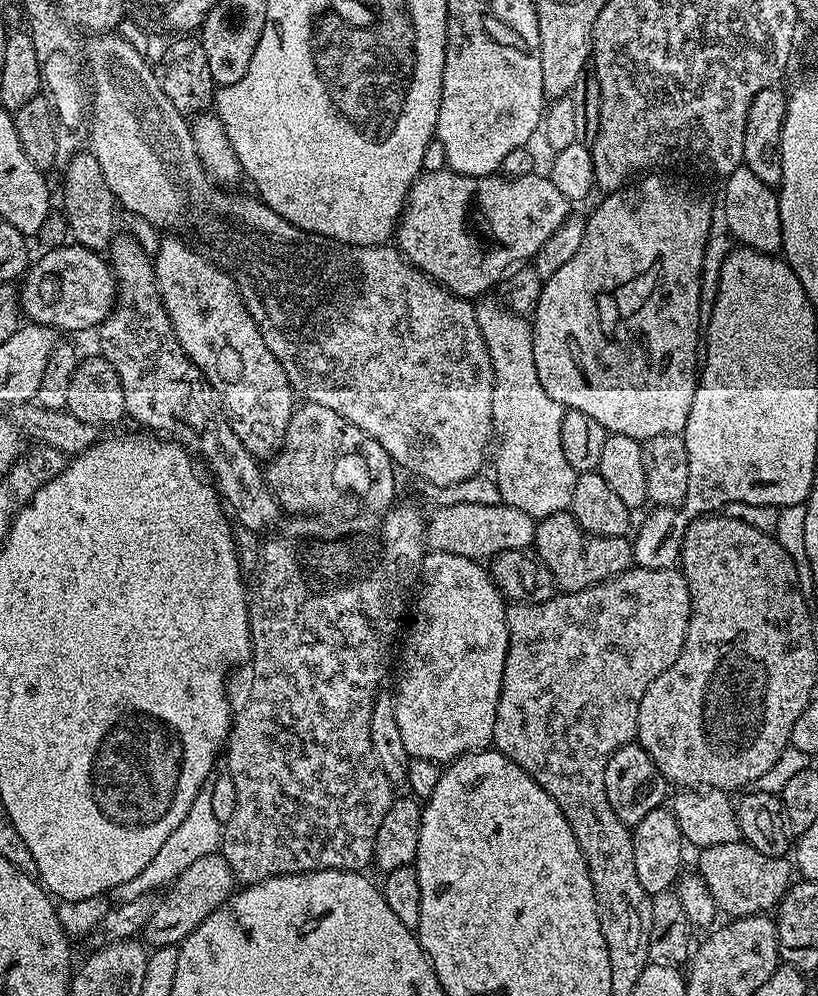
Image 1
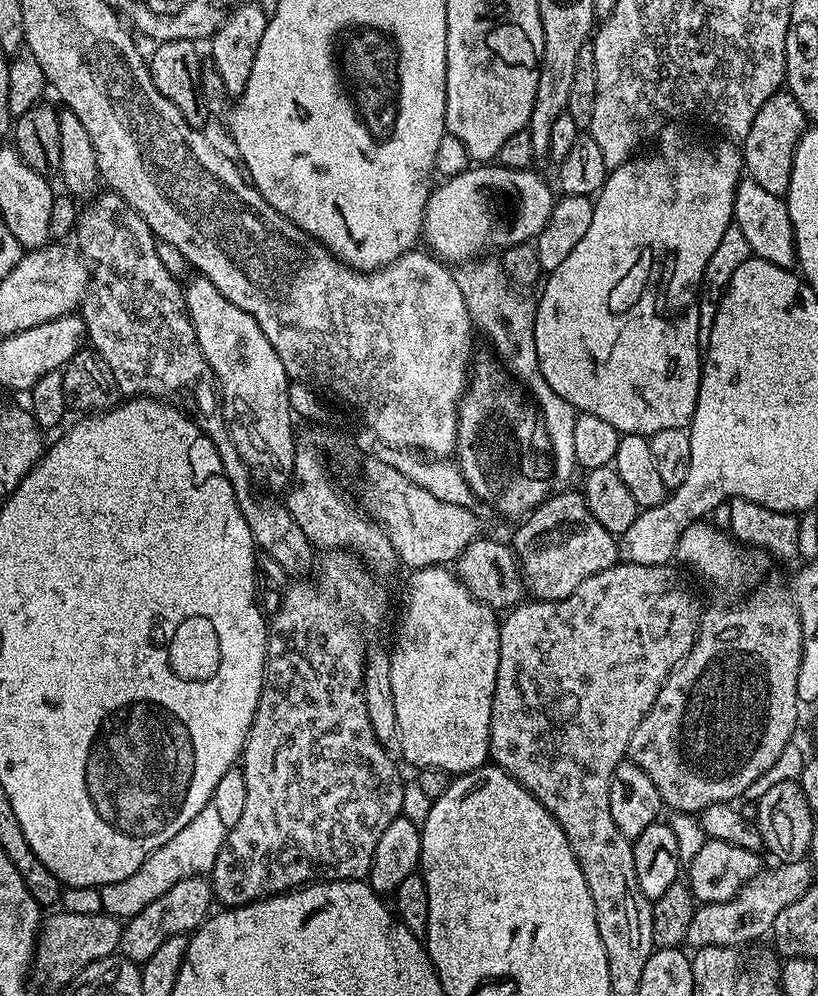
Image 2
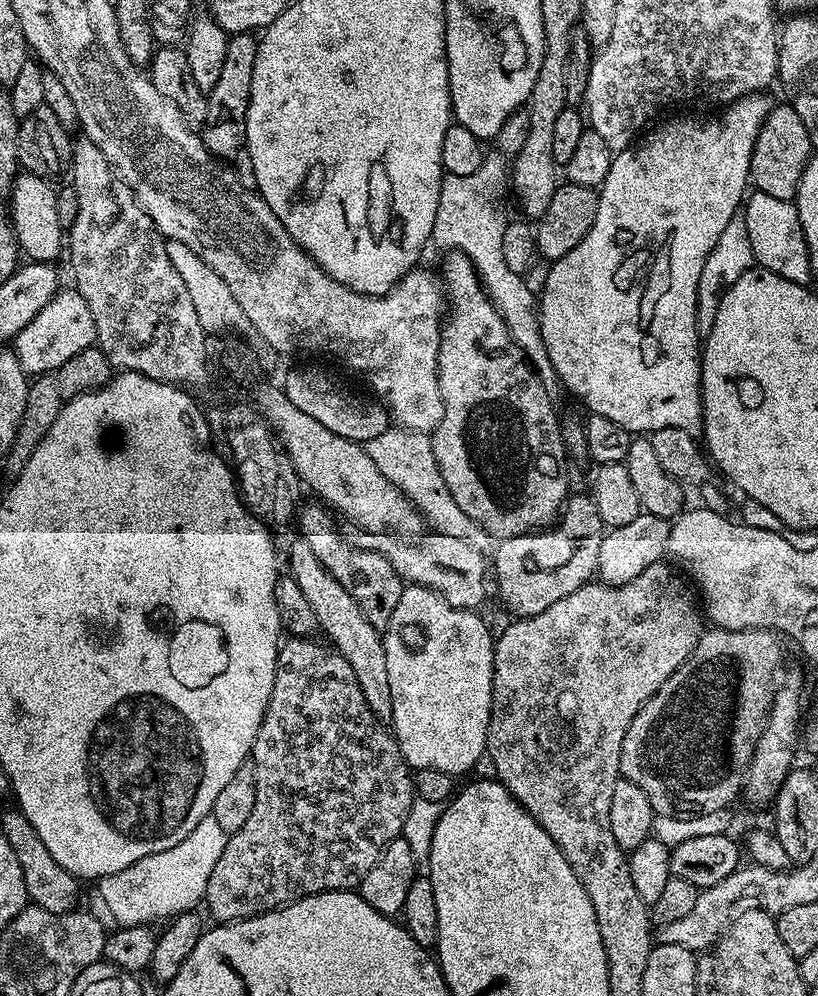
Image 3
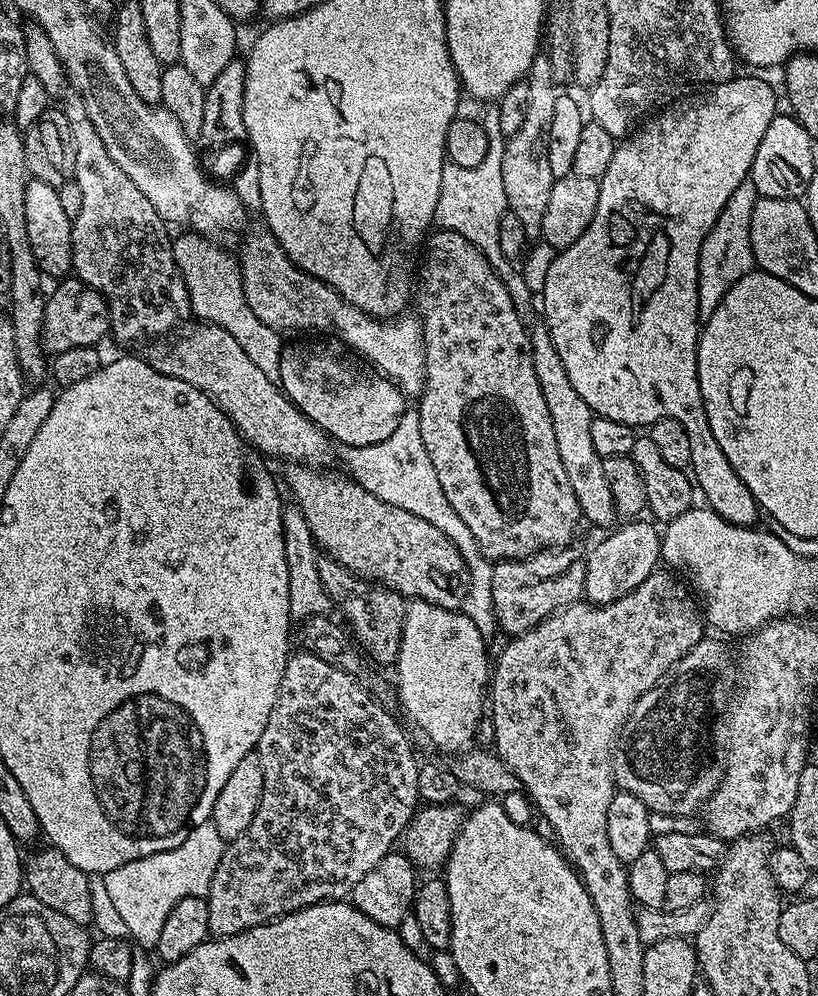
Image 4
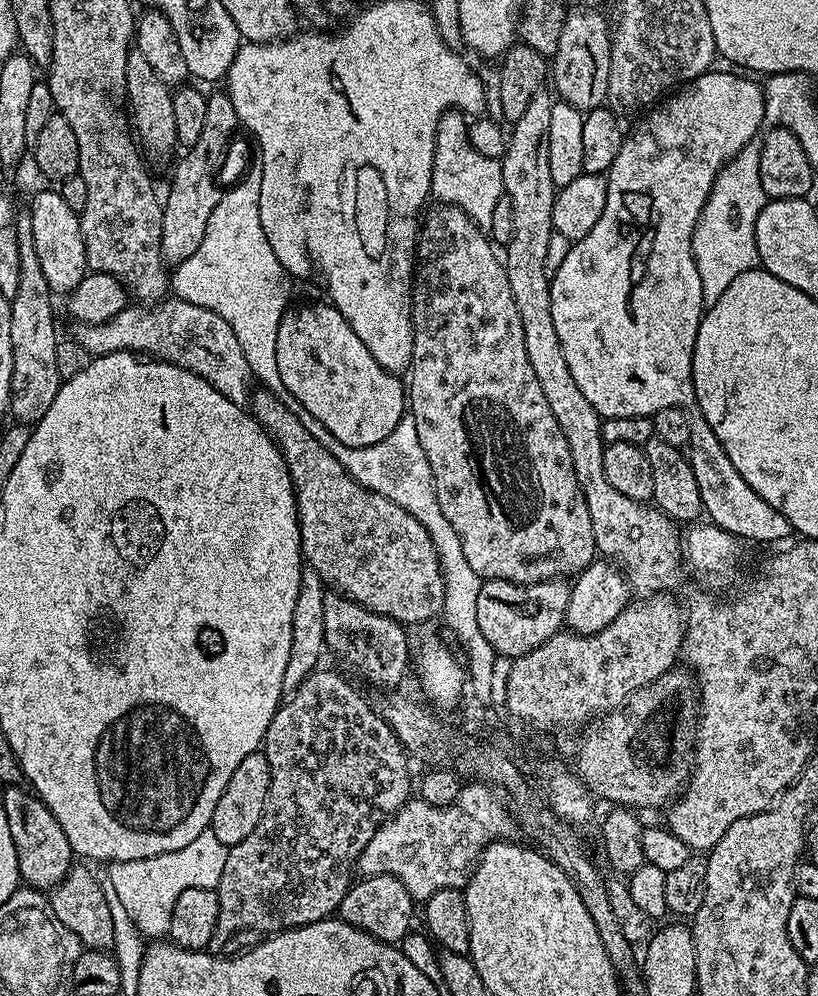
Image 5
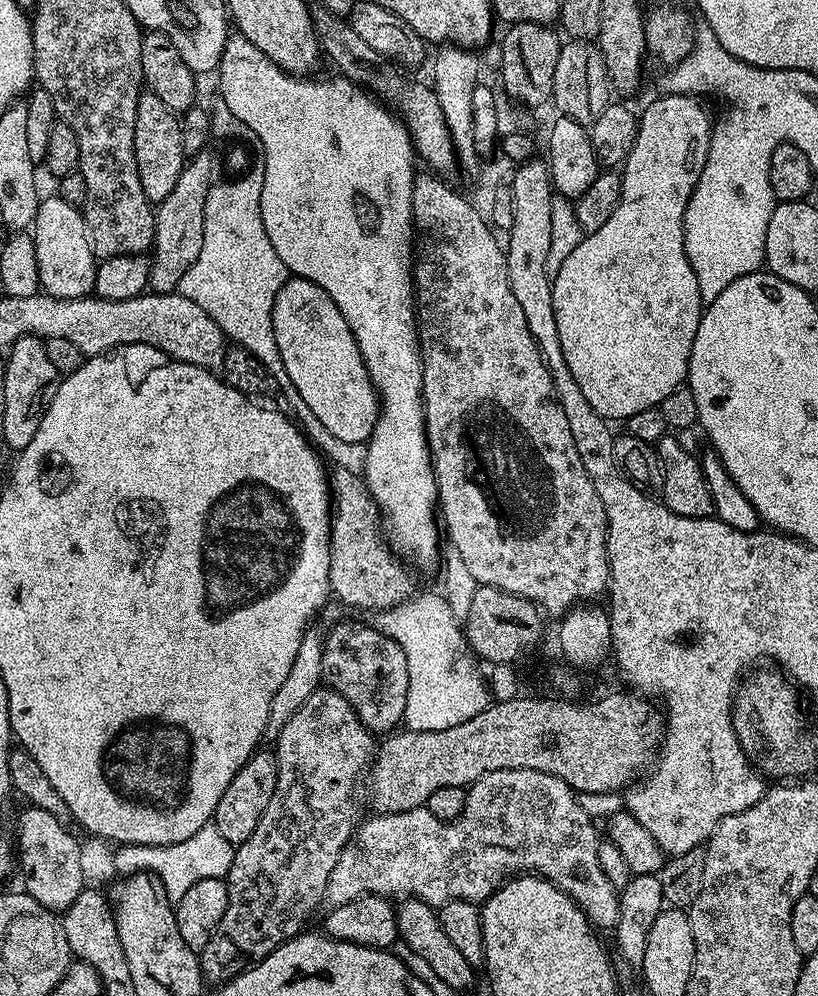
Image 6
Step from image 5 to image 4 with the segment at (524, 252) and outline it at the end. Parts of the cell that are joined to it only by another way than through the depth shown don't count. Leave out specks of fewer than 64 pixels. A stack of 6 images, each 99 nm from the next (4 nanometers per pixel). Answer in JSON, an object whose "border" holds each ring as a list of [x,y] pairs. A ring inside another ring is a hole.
{"border":[[[537,55],[536,61],[528,71],[526,83],[530,86],[530,102],[526,106],[526,118],[518,134],[507,137],[508,145],[499,157],[502,162],[502,186],[506,186],[506,202],[508,211],[513,212],[526,226],[526,234],[530,238],[540,236],[542,214],[546,214],[546,202],[550,202],[552,175],[550,161],[546,159],[546,142],[550,134],[550,122],[554,114],[554,102],[558,95],[558,85],[550,70],[547,55]],[[539,323],[531,325],[528,347],[534,374],[538,374],[538,386],[542,386],[542,398],[546,398],[546,410],[550,410],[550,422],[554,426],[554,442],[558,442],[558,458],[562,458],[566,478],[570,478],[570,490],[574,490],[574,498],[578,498],[581,517],[604,528],[603,530],[611,529],[617,523],[618,517],[610,494],[610,486],[606,486],[604,462],[594,450],[590,438],[594,413],[590,406],[586,406],[586,398],[582,398],[570,383],[566,366],[562,366],[562,358],[558,358],[554,338],[550,338],[547,323]]]}

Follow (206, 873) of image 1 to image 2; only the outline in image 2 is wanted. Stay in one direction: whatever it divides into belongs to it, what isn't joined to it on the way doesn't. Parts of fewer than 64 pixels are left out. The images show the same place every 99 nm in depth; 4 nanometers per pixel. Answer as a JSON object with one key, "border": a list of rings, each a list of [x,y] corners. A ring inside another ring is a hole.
{"border":[[[191,876],[178,882],[121,927],[119,955],[134,961],[137,966],[143,966],[150,958],[150,954],[154,954],[154,950],[158,950],[158,946],[166,942],[166,938],[195,932],[209,919],[208,907],[211,904],[214,904],[212,886],[204,876]]]}

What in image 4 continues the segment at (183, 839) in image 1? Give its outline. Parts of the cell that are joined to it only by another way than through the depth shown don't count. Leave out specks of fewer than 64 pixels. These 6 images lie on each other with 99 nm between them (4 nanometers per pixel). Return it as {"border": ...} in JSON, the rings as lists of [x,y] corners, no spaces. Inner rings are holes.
{"border":[[[211,822],[199,824],[194,830],[190,830],[182,846],[143,856],[103,873],[108,904],[120,915],[125,930],[129,932],[127,935],[137,945],[140,943],[148,950],[155,949],[158,934],[162,934],[162,926],[166,923],[166,914],[170,914],[170,910],[174,910],[174,906],[178,906],[182,898],[207,897],[214,870],[218,870],[218,862],[225,847],[226,841],[218,834],[218,830],[214,830]]]}

